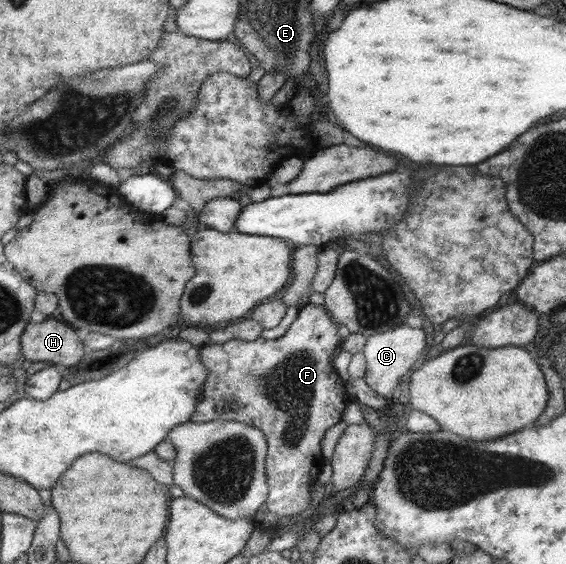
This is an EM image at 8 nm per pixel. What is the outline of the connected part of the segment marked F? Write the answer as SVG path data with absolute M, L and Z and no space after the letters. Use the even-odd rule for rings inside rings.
M304 304L290 323L284 335L265 340L230 340L221 344L200 346L201 364L208 369L209 376L197 397L196 408L189 417L191 422L232 420L256 425L265 434L268 455L265 457L265 474L268 477L269 493L265 501L268 511L282 517L295 517L308 507L310 483L316 479L322 467L320 439L328 427L340 421L340 411L346 401L344 385L332 364L333 351L340 343L338 327L334 319L325 312L323 306Z

